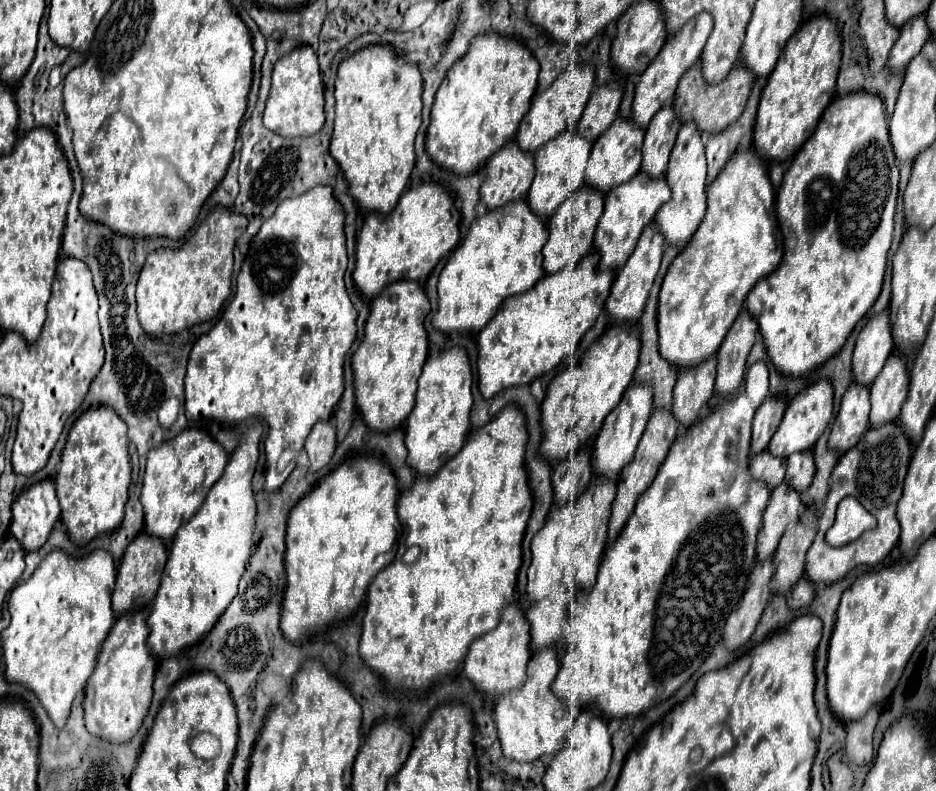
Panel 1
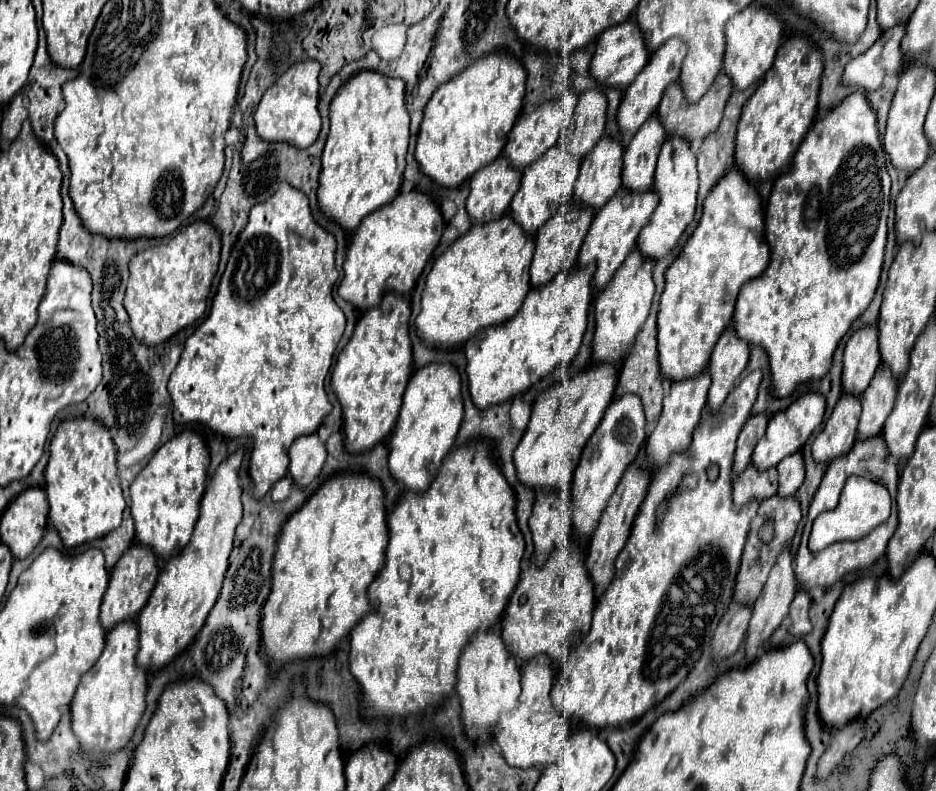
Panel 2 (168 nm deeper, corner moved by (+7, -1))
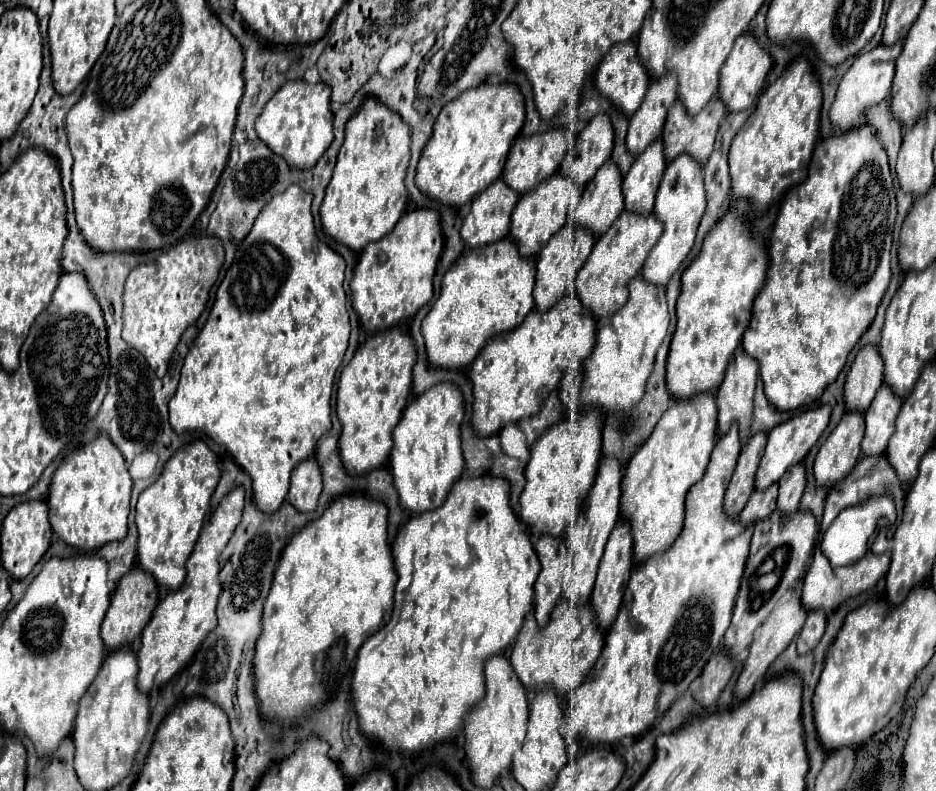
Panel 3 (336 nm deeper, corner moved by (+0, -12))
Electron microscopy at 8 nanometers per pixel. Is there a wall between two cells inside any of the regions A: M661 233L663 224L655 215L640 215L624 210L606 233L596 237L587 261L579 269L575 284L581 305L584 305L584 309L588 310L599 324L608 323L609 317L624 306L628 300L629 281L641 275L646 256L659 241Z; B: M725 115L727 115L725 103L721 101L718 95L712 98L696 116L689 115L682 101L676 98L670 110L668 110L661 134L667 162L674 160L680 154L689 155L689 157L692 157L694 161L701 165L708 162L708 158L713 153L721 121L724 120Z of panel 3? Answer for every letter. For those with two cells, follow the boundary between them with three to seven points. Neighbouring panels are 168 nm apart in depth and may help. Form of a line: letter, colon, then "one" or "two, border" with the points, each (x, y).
A: one
B: one

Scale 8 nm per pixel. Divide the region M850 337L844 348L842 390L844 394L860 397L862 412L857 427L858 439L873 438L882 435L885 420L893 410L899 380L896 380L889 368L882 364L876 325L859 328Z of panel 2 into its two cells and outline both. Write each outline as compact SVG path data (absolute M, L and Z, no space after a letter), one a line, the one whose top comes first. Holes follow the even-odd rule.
M876 325L859 328L847 340L843 358L843 393L862 396L880 366L878 331Z
M880 363L869 386L860 396L862 412L857 427L858 439L882 435L885 420L893 410L898 383L889 368Z

